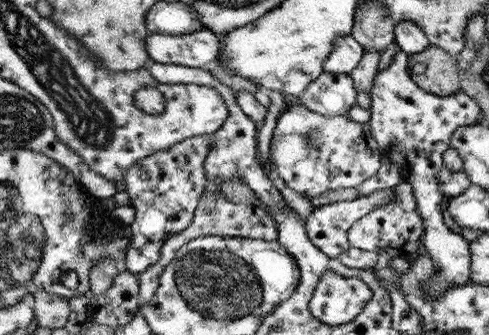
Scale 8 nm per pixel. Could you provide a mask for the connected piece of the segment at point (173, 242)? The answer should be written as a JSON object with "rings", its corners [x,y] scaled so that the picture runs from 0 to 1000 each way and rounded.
{"rings":[[[417,570],[409,585],[393,666],[384,669],[384,678],[374,684],[368,696],[344,704],[331,728],[325,776],[280,821],[280,836],[284,839],[282,925],[286,925],[286,916],[297,916],[297,910],[315,887],[321,857],[325,854],[325,833],[331,812],[335,812],[337,797],[358,773],[358,755],[374,731],[380,731],[380,725],[403,707],[440,701],[560,719],[566,713],[569,693],[560,648],[548,636],[548,624],[538,612],[530,618],[519,618],[513,606],[505,606],[505,612],[483,612],[483,606],[466,603],[466,597],[458,591],[458,576],[454,570],[446,573],[446,579],[419,576]]]}

